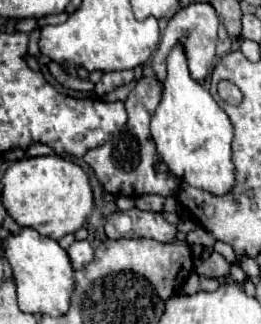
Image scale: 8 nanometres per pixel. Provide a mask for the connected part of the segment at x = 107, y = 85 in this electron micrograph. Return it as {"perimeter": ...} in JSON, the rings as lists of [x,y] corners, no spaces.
{"perimeter":[[[111,71],[111,73],[105,73],[103,79],[95,85],[95,95],[103,97],[103,95],[111,93],[113,89],[117,89],[121,85],[127,85],[133,77],[135,77],[133,71]]]}

